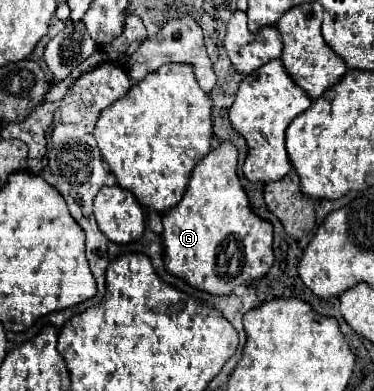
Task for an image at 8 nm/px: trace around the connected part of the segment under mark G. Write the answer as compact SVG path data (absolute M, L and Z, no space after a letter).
M223 141L217 149L205 155L189 179L183 199L163 213L163 247L167 271L185 279L189 285L215 295L229 295L237 285L249 285L261 279L273 267L273 225L253 213L249 197L237 175L239 149Z

